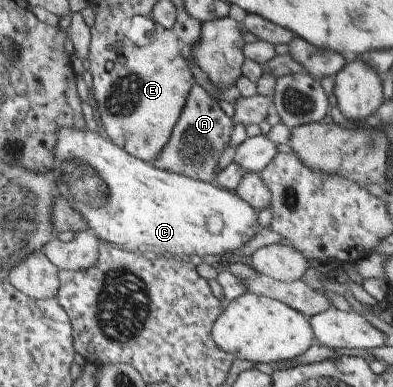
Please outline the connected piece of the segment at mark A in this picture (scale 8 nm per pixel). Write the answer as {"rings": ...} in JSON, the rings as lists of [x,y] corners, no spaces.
{"rings":[[[195,85],[191,97],[188,100],[187,108],[180,117],[179,124],[172,132],[168,145],[156,161],[152,163],[163,170],[179,173],[197,180],[214,183],[218,179],[222,169],[218,167],[220,155],[226,147],[230,147],[230,136],[234,131],[235,121],[220,109],[219,100],[212,97],[202,85]]]}

